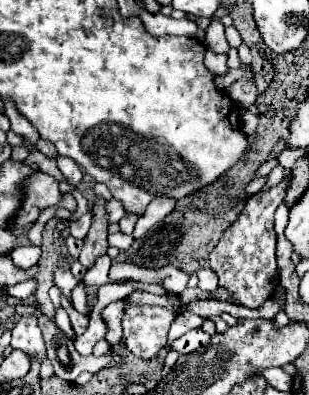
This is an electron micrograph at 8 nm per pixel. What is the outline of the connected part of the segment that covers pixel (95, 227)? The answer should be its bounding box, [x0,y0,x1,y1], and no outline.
[79,196,107,268]

